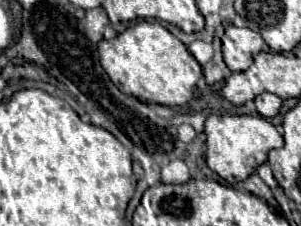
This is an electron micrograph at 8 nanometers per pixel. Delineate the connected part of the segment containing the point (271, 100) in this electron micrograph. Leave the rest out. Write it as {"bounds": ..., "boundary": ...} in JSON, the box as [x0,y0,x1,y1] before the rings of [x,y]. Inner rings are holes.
{"bounds":[254,93,282,117],"boundary":[[[262,93],[254,99],[256,107],[258,107],[258,113],[262,117],[276,117],[280,107],[282,107],[282,99],[278,95],[272,95],[272,93]]]}

